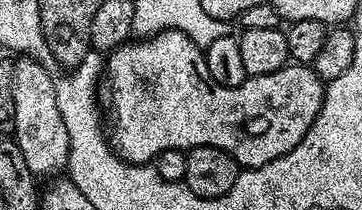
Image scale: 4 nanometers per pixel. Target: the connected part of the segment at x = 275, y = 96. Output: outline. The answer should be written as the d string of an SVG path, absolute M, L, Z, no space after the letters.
M161 30L159 34L149 35L143 37L141 40L131 40L123 44L123 46L118 46L116 49L109 51L108 57L104 62L104 78L107 83L110 81L110 106L114 109L112 149L125 162L135 164L153 163L160 152L168 152L169 150L181 150L185 152L197 146L222 148L224 152L228 152L228 156L235 158L239 167L242 168L277 162L280 156L292 152L292 148L296 148L296 144L300 144L300 140L304 140L304 136L310 131L312 124L316 120L316 116L320 112L324 93L323 79L319 78L318 74L306 64L287 64L282 69L271 74L247 77L246 82L236 88L228 88L227 86L216 84L216 80L212 80L212 76L208 76L208 64L206 63L206 55L203 47L197 46L187 34L179 30Z

